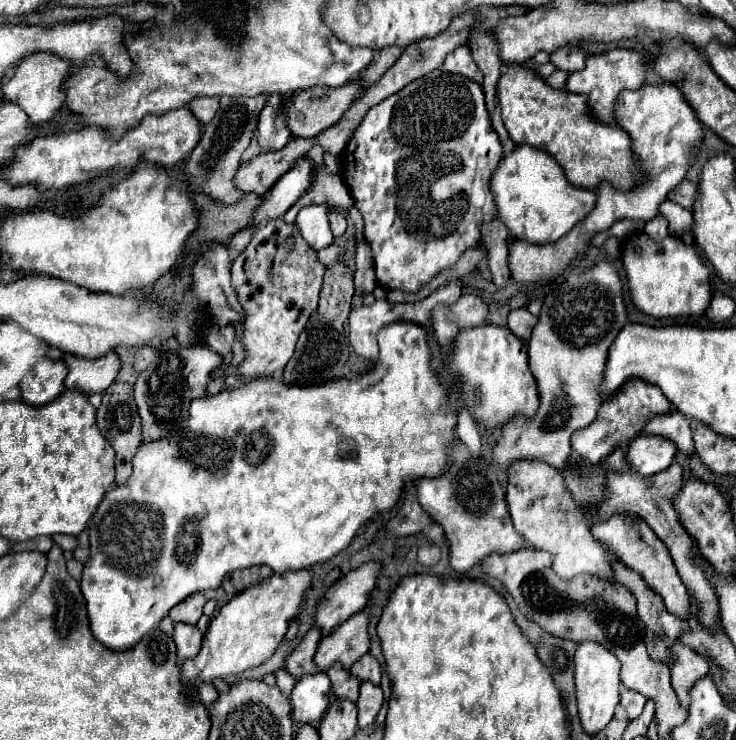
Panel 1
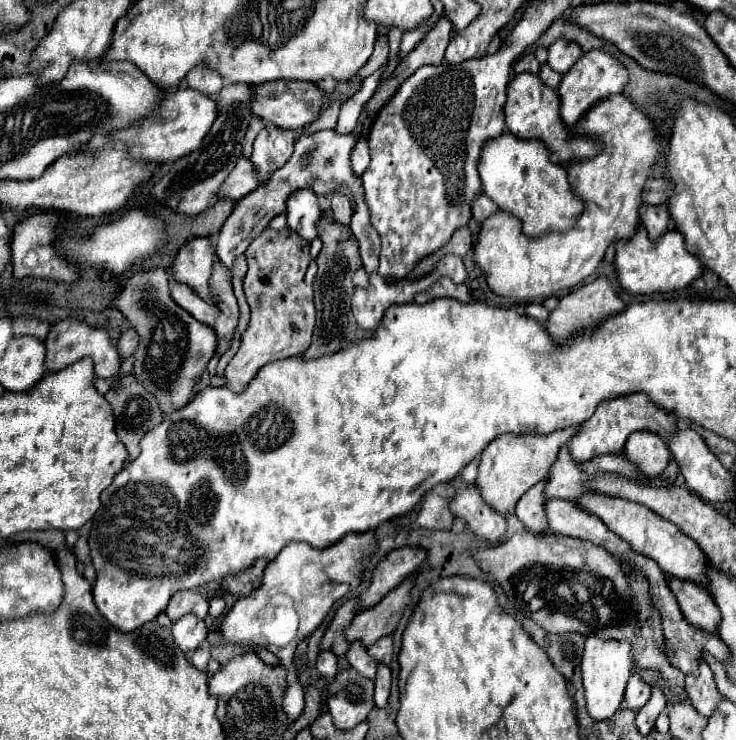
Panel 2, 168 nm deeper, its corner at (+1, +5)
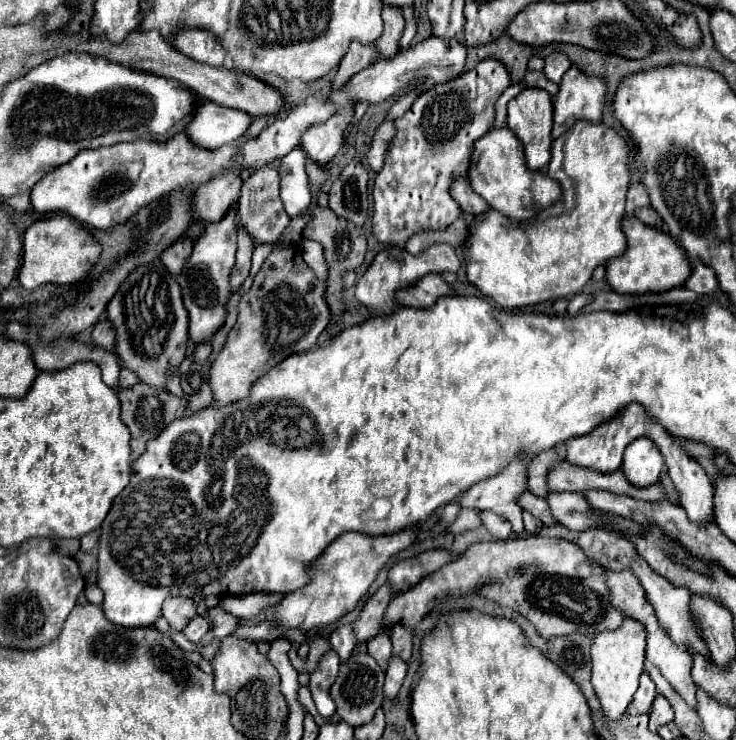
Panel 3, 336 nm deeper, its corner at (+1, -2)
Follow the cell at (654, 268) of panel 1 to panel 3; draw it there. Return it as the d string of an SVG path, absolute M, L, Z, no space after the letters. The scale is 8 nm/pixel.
M626 217L622 221L622 229L628 239L628 249L624 255L610 259L606 265L606 279L616 293L624 293L624 295L626 293L642 295L642 293L650 293L650 291L660 293L660 291L668 291L672 287L680 287L688 281L688 277L692 273L690 261L686 257L686 251L676 243L676 239L672 235L668 235L666 231L650 229L636 217Z

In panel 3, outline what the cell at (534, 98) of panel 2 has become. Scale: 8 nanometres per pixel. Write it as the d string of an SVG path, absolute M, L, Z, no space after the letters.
M526 87L522 93L518 93L510 105L508 105L508 127L512 133L522 141L526 163L530 169L544 169L550 163L550 145L552 145L552 99L544 89L538 87Z

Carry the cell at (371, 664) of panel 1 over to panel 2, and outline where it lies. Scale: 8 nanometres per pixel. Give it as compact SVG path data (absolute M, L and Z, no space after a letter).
M382 636L376 644L372 644L372 646L368 648L368 652L370 652L376 660L380 660L380 662L384 662L384 664L390 664L390 662L392 662L392 656L394 656L392 636Z

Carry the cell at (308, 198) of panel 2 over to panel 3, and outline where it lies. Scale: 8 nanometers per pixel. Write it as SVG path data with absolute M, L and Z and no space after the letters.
M302 145L298 149L292 149L286 157L282 157L278 171L280 171L280 197L284 203L284 209L290 217L298 217L306 213L310 207L312 195L308 187L308 177L304 171L304 161L306 161L306 151Z

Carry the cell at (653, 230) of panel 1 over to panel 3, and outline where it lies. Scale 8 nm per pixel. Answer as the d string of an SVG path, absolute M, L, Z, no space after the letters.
M642 207L642 209L636 209L634 213L642 223L654 227L654 229L662 229L662 217L652 209L652 207Z

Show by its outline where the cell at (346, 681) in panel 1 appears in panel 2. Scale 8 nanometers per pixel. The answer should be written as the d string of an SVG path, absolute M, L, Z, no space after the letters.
M352 642L346 656L348 656L348 664L354 666L354 670L358 670L360 674L366 674L366 678L376 676L378 662L374 662L374 658L368 654L368 650L366 650L366 646L362 646L362 642Z

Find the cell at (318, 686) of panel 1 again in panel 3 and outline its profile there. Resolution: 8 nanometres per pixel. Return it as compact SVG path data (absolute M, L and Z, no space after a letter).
M342 625L338 627L332 635L330 635L330 645L332 645L332 651L338 653L340 661L346 661L346 657L350 657L356 641L354 641L354 635L352 635L352 627L350 625Z

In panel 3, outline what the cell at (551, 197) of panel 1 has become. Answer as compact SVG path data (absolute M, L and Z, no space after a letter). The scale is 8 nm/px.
M508 127L492 129L474 143L474 163L470 167L468 181L492 209L516 221L534 217L536 211L548 209L562 197L562 187L558 181L550 179L544 171L534 171L526 165L524 147Z

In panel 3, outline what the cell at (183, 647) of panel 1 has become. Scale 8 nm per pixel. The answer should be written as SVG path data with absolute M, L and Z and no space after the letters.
M194 617L186 627L184 627L184 635L186 635L186 639L188 641L192 641L192 643L198 643L206 633L210 631L210 625L208 625L208 621L204 619L204 617Z

